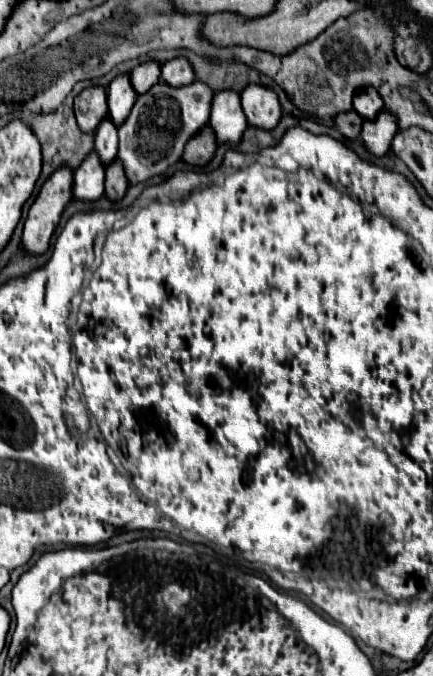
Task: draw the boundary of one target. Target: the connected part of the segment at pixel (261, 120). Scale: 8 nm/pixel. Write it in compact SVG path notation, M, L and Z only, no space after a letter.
M249 84L241 92L241 106L249 124L261 124L261 128L273 128L281 118L281 104L273 88L263 84Z

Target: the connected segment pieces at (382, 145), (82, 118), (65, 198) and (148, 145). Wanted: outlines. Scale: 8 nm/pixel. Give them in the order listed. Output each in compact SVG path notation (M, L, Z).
M381 110L373 120L363 122L361 138L375 156L383 156L391 148L391 140L397 130L397 118L389 110Z
M91 86L77 94L75 116L83 132L95 132L97 124L107 116L107 90L103 86Z
M57 168L43 184L39 196L29 208L23 228L23 248L31 254L41 254L49 248L51 234L59 224L65 204L73 198L73 170Z
M195 80L187 86L169 86L165 82L157 82L137 98L131 114L119 126L117 158L121 158L125 164L129 184L163 174L181 158L187 140L209 122L213 94L215 92L205 82Z

